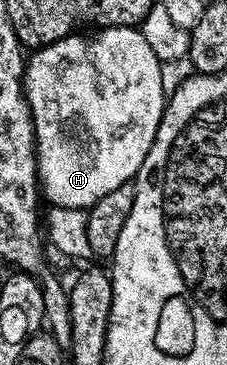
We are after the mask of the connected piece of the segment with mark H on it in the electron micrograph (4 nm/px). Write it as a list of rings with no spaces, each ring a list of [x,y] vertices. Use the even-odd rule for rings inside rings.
[[[105,27],[95,33],[77,33],[68,35],[53,43],[46,43],[43,47],[33,50],[24,69],[24,98],[32,111],[32,128],[36,134],[36,173],[42,195],[54,207],[93,207],[99,199],[106,197],[106,193],[114,193],[124,183],[133,182],[142,165],[146,161],[146,153],[150,153],[150,145],[158,133],[160,118],[164,112],[166,96],[162,87],[162,73],[160,72],[160,58],[146,45],[146,37],[136,27]]]

